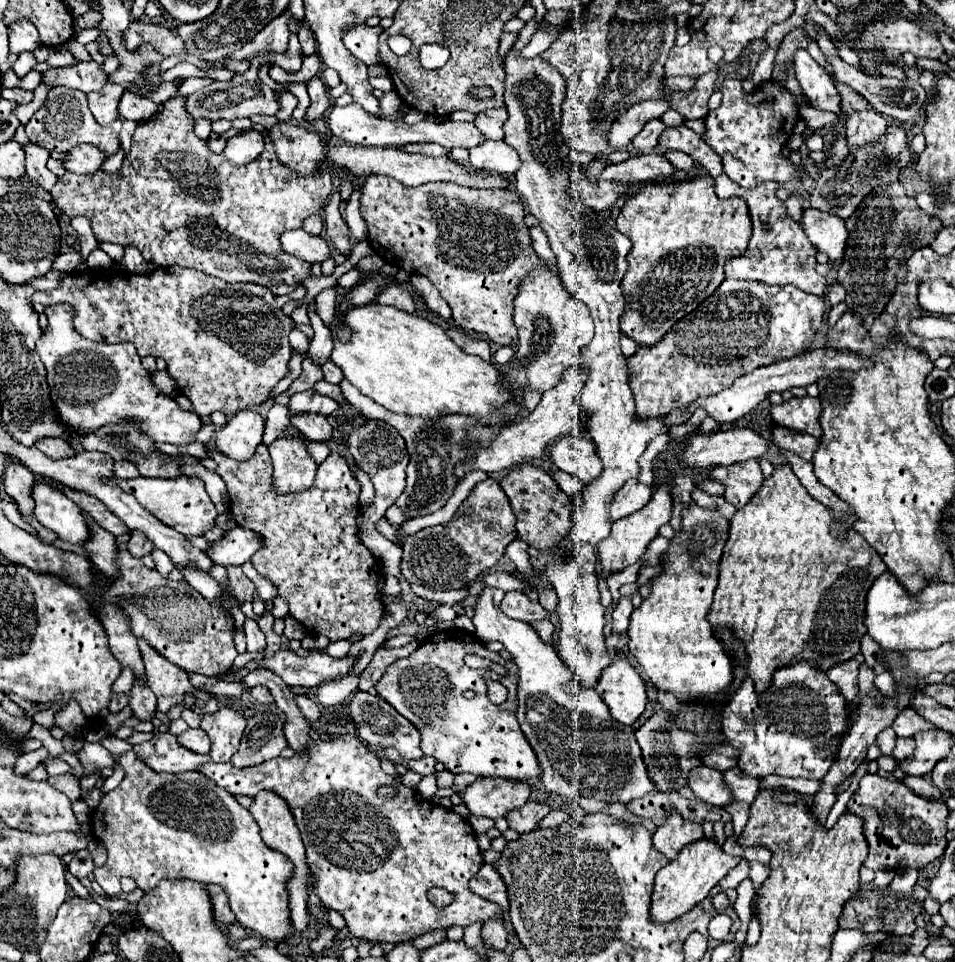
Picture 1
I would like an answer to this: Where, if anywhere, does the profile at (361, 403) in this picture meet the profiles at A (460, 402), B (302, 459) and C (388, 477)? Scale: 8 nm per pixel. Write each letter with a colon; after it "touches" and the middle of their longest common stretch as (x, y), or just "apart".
A: touches (414, 416)
B: apart
C: touches (405, 447)

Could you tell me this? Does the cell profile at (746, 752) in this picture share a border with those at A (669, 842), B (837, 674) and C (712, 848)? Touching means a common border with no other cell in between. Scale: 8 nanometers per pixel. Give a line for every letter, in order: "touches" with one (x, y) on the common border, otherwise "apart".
A: apart
B: touches (836, 686)
C: apart

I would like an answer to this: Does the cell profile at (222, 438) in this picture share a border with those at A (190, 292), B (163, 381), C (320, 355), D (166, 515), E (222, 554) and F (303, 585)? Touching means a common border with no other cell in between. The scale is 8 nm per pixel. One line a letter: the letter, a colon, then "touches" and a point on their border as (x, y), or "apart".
A: touches (239, 410)
B: apart
C: apart
D: apart
E: apart
F: touches (236, 459)

